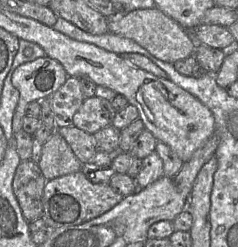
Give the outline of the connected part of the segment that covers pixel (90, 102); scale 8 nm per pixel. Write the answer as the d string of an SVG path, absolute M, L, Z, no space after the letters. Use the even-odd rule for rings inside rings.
M95 95L84 99L73 116L73 126L94 135L97 131L112 125L115 114L110 101Z

